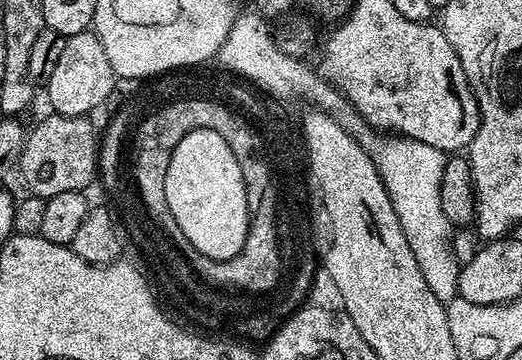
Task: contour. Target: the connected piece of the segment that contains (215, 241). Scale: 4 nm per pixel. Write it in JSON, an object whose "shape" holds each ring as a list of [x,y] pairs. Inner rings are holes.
{"shape":[[[195,129],[179,141],[177,148],[173,148],[173,160],[169,160],[169,168],[165,172],[165,204],[169,204],[169,212],[177,228],[185,232],[187,241],[195,242],[200,250],[206,250],[207,254],[215,257],[235,253],[243,242],[243,233],[249,219],[243,169],[244,163],[237,160],[233,148],[225,144],[221,135],[212,130]]]}

